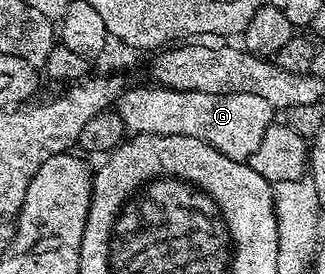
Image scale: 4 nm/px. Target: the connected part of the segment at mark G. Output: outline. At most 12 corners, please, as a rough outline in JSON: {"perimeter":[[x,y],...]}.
{"perimeter":[[147,86],[114,105],[138,136],[198,138],[231,160],[262,146],[254,94]]}

